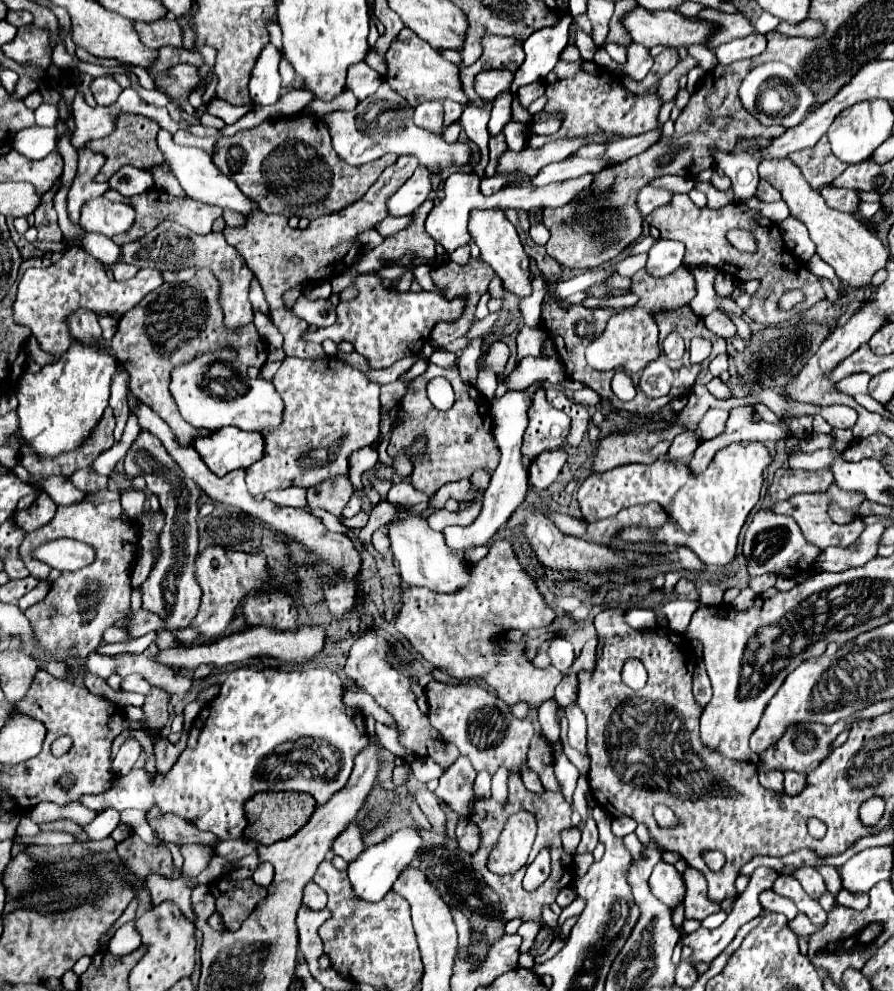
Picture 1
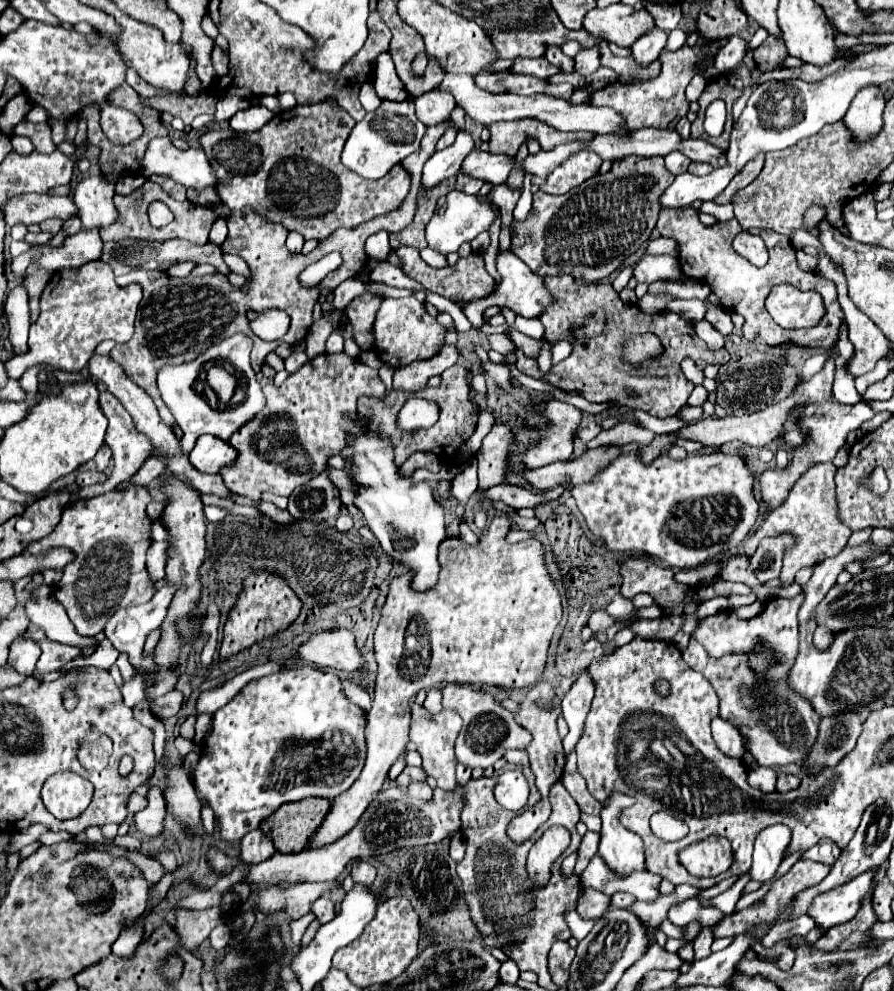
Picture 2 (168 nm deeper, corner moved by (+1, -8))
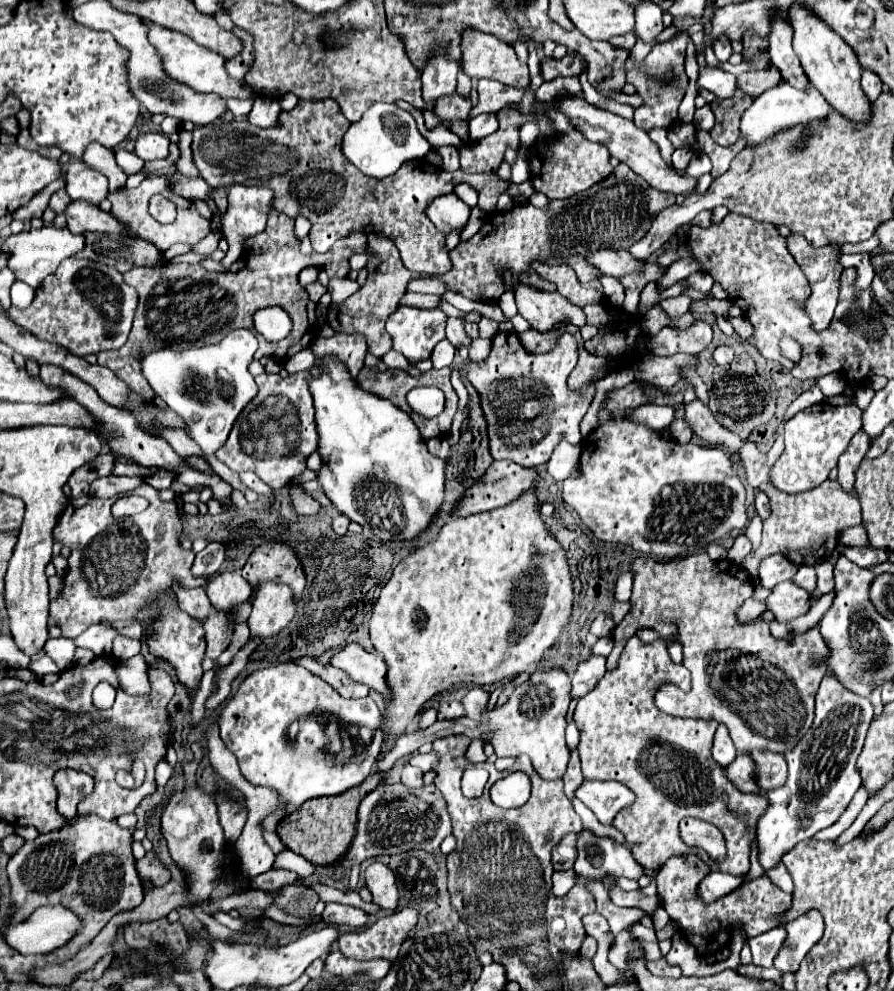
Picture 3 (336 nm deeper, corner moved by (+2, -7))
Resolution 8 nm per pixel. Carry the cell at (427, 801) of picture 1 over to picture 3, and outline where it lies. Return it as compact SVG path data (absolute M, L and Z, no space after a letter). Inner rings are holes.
M406 765L404 771L402 771L402 783L404 783L406 787L410 787L410 789L422 787L422 785L424 785L424 783L422 783L422 771L416 769L416 767L412 767L412 765Z

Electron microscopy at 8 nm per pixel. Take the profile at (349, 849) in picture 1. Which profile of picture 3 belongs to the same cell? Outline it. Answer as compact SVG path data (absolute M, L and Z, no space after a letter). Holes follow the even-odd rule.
M372 863L364 871L366 887L372 893L372 903L384 909L396 909L398 905L398 889L394 873L384 863Z

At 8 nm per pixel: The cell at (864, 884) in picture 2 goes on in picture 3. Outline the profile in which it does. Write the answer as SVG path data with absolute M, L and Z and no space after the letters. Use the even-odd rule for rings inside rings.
M810 909L808 913L800 915L798 919L786 923L788 937L784 941L784 947L780 949L774 967L778 971L796 971L800 961L806 957L808 949L820 941L824 933L824 919L818 909Z

